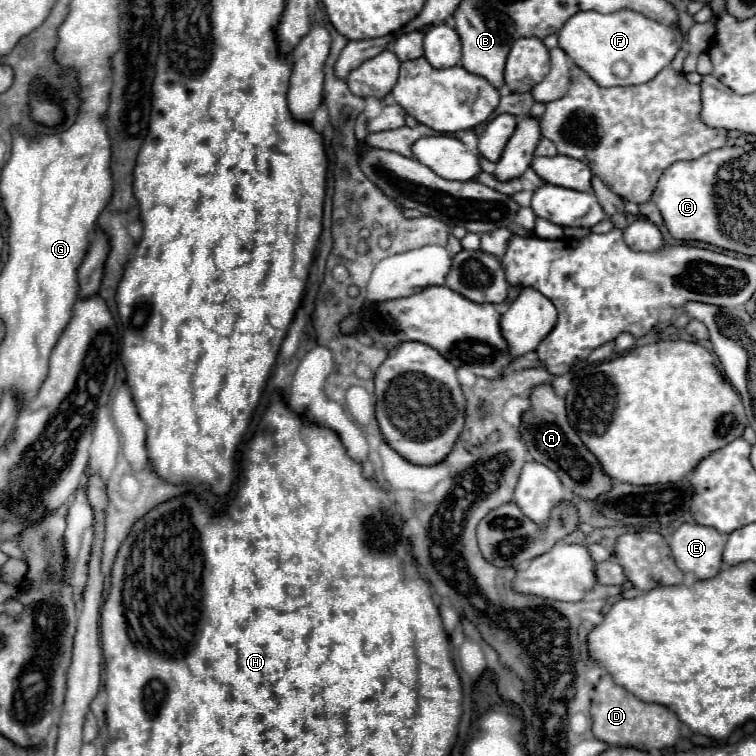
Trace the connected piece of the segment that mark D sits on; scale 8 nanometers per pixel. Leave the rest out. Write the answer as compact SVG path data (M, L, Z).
M604 674L594 688L590 716L594 722L594 726L592 726L594 736L612 746L620 742L620 744L632 744L632 746L638 746L644 750L670 748L676 744L676 740L680 736L680 720L670 708L638 700L622 686L616 686L616 682L612 680L610 674Z

